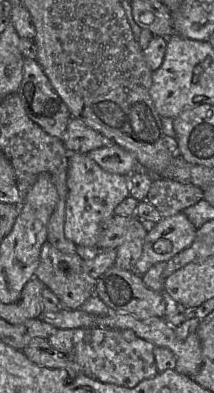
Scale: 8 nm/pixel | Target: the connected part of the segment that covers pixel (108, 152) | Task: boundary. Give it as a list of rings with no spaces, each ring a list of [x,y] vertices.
[[[117,144],[89,151],[86,155],[107,172],[129,176],[138,171],[136,157]]]

